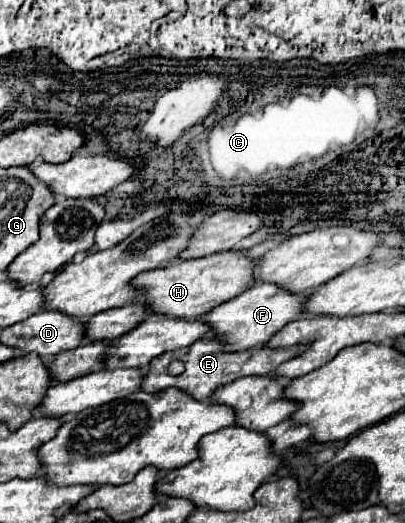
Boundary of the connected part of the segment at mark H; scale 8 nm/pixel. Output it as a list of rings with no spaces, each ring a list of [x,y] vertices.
[[[226,250],[204,258],[178,260],[166,268],[144,272],[134,280],[134,284],[146,290],[144,302],[150,304],[154,312],[194,320],[196,316],[202,316],[214,310],[218,304],[224,304],[226,300],[232,300],[234,296],[240,296],[242,292],[252,288],[256,284],[254,264],[256,260],[246,250]]]

